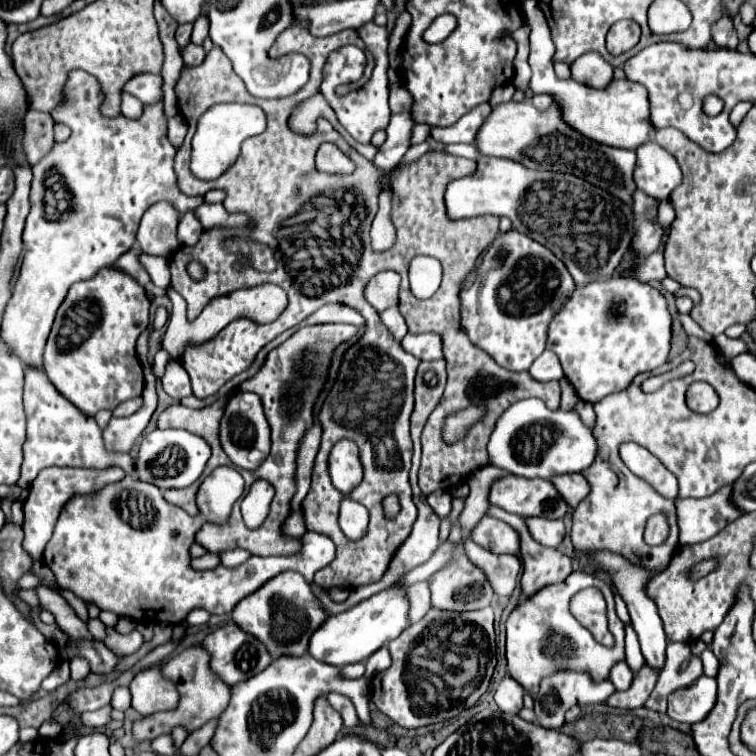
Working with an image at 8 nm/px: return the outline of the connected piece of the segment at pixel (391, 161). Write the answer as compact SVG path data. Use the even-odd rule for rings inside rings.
M398 113L392 115L390 125L386 127L386 141L382 143L382 147L378 149L376 157L374 157L374 165L380 169L392 169L396 167L402 157L406 155L408 147L410 147L410 139L412 139L412 129L414 129L416 121L412 119L410 113Z

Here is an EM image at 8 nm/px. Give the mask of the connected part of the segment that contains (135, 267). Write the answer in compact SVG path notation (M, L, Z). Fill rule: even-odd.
M134 245L132 251L124 253L120 257L120 263L112 265L116 271L124 271L126 275L132 275L132 279L136 279L136 283L139 283L144 290L151 292L155 296L167 296L165 289L155 286L148 273L144 271L144 267L138 263L138 255L140 255L140 247Z

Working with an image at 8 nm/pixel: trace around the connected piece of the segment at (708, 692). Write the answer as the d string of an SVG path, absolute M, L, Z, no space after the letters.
M702 675L690 687L682 687L668 695L668 717L680 723L698 723L716 703L716 679Z

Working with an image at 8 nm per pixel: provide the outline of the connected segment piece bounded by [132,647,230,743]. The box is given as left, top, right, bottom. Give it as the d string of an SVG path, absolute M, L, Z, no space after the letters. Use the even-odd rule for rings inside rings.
M190 647L174 655L168 663L162 665L162 675L164 679L172 681L176 691L180 693L178 707L170 711L156 711L152 715L146 715L134 721L132 735L136 743L142 743L142 741L152 743L160 735L170 735L174 727L184 727L188 733L192 733L202 725L206 725L208 721L218 719L224 713L224 707L228 707L230 687L222 679L216 679L216 675L208 669L208 655L202 647Z

